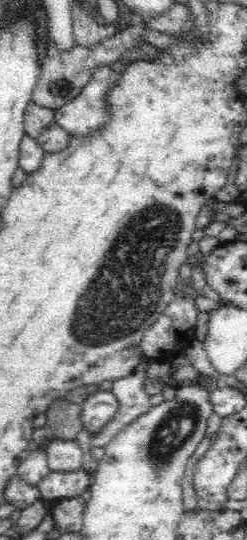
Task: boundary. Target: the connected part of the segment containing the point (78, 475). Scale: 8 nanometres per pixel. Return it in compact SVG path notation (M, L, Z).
M85 469L60 473L51 471L36 487L43 501L59 497L87 496L92 476Z

